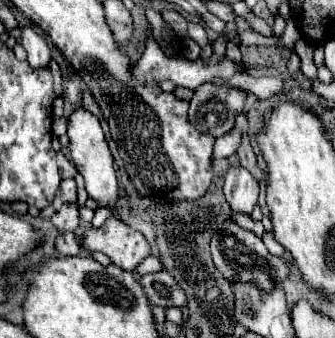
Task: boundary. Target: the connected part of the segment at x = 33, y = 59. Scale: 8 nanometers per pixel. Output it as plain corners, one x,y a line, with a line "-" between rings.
30,26
20,28
22,36
20,36
20,44
26,48
28,52
28,64
30,66
48,66
50,62
50,50
44,42
42,36
38,36

